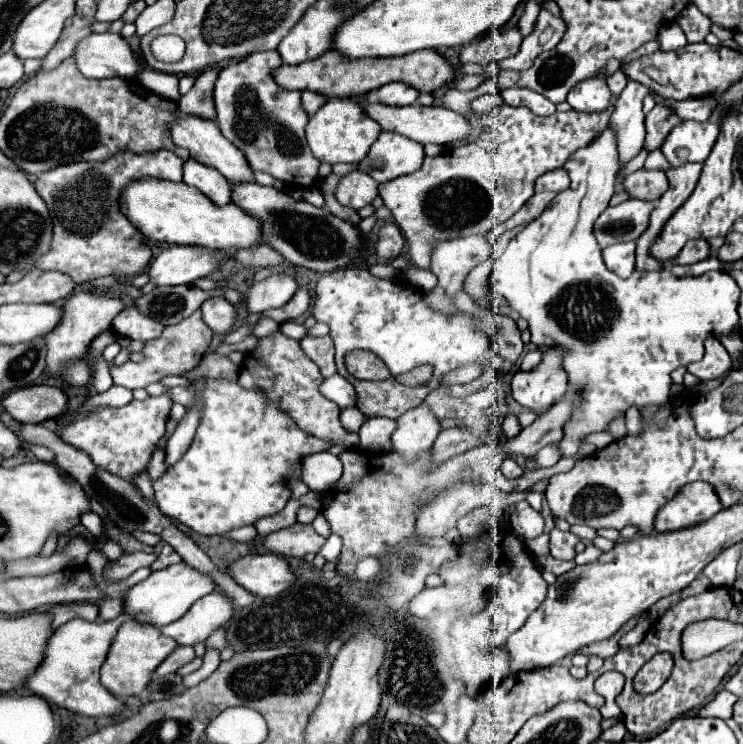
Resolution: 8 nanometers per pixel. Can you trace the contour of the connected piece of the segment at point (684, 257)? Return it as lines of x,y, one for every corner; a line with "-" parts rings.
692,240
682,248
682,252
674,258
672,264
688,264
690,266
690,264
706,260
710,256
712,256
712,248
706,240

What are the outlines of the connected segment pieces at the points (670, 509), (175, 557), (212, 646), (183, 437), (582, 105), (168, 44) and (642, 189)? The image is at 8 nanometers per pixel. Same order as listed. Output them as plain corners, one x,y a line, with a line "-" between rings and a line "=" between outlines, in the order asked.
698,480
696,484
686,484
660,512
656,514
656,532
672,532
688,528
700,522
710,520
716,512
722,510
720,498
712,484
=
164,546
164,548
162,548
162,552
160,552
160,556
156,558
156,562
154,562
150,568
152,568
152,570
162,570
162,568
168,568
168,566
178,564
178,562
182,562
180,554
178,554
178,552
168,554
168,546
=
218,628
208,640
206,640
206,648
208,650
222,650
226,646
226,638
224,638
224,628
=
194,408
190,412
186,412
186,416
180,420
174,434
168,438
168,442
166,442
166,460
164,460
164,464
168,468
174,466
184,456
188,446
192,444
198,422
200,422
200,408
=
604,70
590,80
584,80
580,84
576,84
576,88
572,88
572,92
568,94
568,104
578,110
578,112
604,112
606,108
610,108
612,94
606,86
604,80
=
158,36
152,42
152,52
158,60
170,62
172,56
182,56
184,54
184,42
178,36
=
640,168
624,178
624,188
632,198
656,202
668,190
668,178
664,170

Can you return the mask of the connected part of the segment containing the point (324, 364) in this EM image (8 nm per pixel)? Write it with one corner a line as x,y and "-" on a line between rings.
306,336
306,338
300,340
300,346
304,348
306,356
316,362
316,366
320,368
320,372
322,372
324,378
336,374
334,344
332,344
332,338
330,336
322,336
322,338

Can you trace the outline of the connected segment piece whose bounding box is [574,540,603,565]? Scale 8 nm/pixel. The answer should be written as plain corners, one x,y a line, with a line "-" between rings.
586,540
584,543
586,546
585,550
578,553
574,559
577,565
586,565
595,562
603,553
600,549
595,547
591,541

